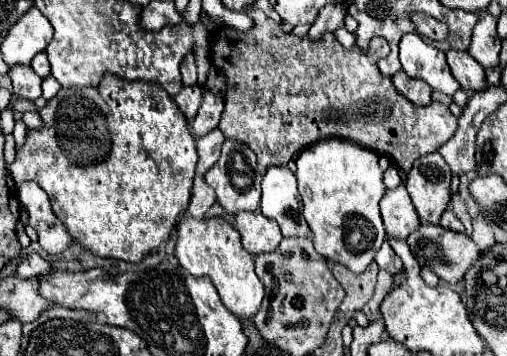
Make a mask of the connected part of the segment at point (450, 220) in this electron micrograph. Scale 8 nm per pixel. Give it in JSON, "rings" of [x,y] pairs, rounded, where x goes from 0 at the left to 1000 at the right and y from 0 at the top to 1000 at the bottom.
{"rings":[[[880,590],[880,596],[876,596],[876,607],[872,607],[868,629],[872,629],[876,640],[899,646],[899,652],[915,652],[915,635],[911,635],[911,624],[899,612],[899,601],[895,601],[892,590]]]}

